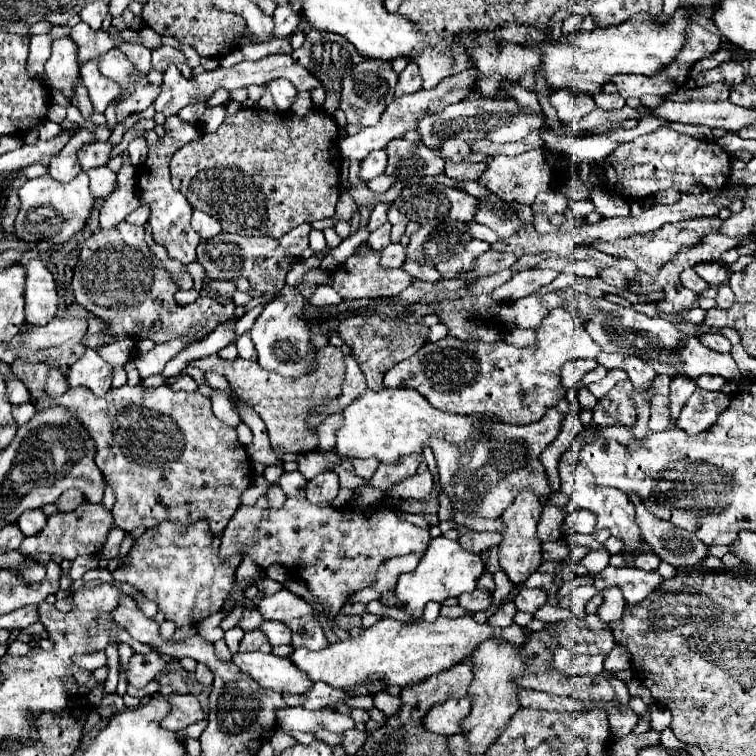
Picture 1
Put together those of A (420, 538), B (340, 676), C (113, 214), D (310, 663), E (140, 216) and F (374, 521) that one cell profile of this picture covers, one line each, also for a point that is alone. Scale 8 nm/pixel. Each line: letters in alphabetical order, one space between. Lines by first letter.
A F
B D
C
E

